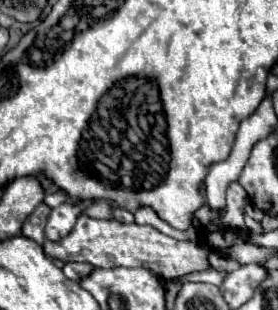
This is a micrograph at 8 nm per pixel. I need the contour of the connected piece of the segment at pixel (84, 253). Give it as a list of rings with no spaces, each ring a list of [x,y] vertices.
[[[86,215],[78,217],[74,229],[66,237],[58,241],[44,241],[42,249],[46,257],[60,259],[64,263],[78,261],[78,263],[90,263],[92,267],[102,267],[102,269],[120,267],[120,265],[144,267],[156,273],[164,281],[178,279],[194,271],[210,269],[208,255],[212,251],[206,243],[176,241],[150,225],[136,225],[136,223],[124,225],[124,223],[118,223],[116,219],[92,219]]]

